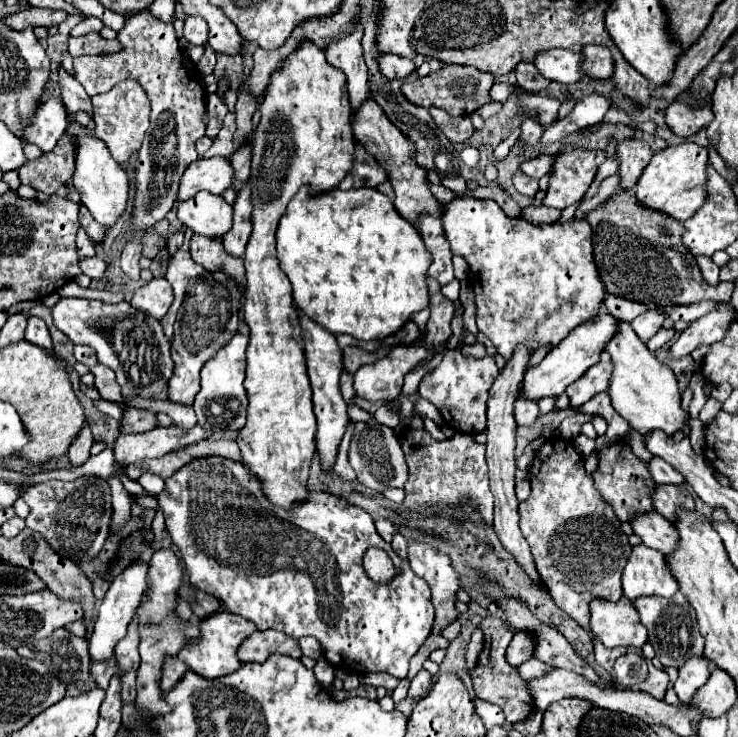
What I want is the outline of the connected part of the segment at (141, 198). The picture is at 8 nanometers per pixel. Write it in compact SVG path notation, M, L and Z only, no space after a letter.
M139 11L127 17L125 27L119 31L117 39L123 43L123 51L103 55L103 57L75 57L75 79L85 87L87 95L99 95L109 91L123 79L135 79L147 91L151 99L151 127L145 133L143 145L139 149L135 167L135 199L131 211L131 225L135 233L125 243L121 254L121 269L132 280L140 279L141 241L145 231L161 221L173 207L177 199L177 189L181 183L181 173L199 159L195 151L195 141L205 135L205 125L201 121L205 109L205 89L201 85L199 69L185 57L175 37L173 23L163 23L149 11Z

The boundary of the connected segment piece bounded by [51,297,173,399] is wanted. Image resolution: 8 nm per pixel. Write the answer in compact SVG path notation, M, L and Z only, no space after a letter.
M61 297L51 307L53 323L75 345L89 345L97 351L103 365L115 371L117 383L125 397L143 399L167 399L167 381L173 373L173 359L169 353L169 341L163 335L161 323L147 313L133 309L131 303L103 303L93 299Z

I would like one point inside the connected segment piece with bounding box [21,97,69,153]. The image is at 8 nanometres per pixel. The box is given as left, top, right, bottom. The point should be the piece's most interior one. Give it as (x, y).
(49, 124)

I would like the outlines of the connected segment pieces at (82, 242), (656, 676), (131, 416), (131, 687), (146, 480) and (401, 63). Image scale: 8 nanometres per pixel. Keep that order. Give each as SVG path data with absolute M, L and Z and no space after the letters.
M79 229L79 233L77 233L77 251L79 251L79 257L95 257L97 255L93 243L89 241L89 237L85 235L83 229Z
M647 660L648 668L651 671L648 672L647 679L647 691L649 695L653 695L655 699L663 699L663 695L665 695L665 689L667 689L667 675L663 673L663 671L659 671L659 669L655 669L650 660Z
M131 407L125 413L125 419L121 425L123 425L121 433L141 433L141 431L153 429L153 427L157 427L157 413Z
M127 671L121 675L121 697L123 703L135 701L135 671Z
M143 473L139 479L137 479L139 483L141 483L141 487L145 489L145 493L147 495L159 495L161 493L161 489L163 489L163 479L161 477L157 477L157 475L153 475L153 473Z
M381 55L379 57L379 73L387 79L403 79L415 71L411 59L397 57L397 55Z

